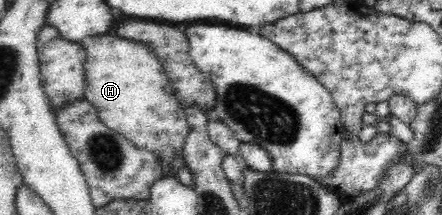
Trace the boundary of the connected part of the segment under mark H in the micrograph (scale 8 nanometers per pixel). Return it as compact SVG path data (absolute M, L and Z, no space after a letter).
M113 34L87 38L81 43L86 51L84 98L96 108L100 121L137 148L155 152L155 156L161 161L164 176L177 176L178 170L186 164L181 150L190 126L185 109L169 87L170 82L161 61L147 45Z

